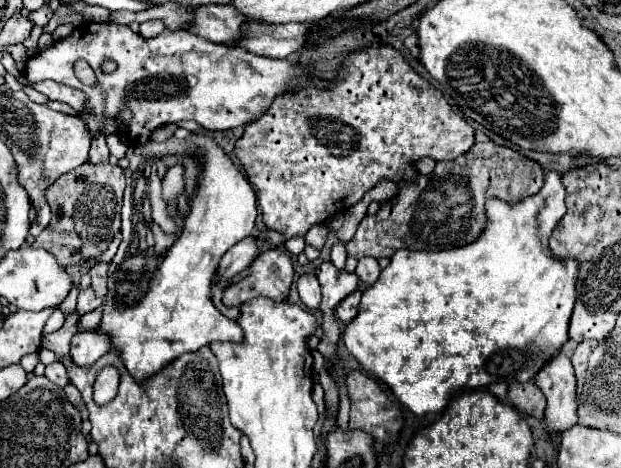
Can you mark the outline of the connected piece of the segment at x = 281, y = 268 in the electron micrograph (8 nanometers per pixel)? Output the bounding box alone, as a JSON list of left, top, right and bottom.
[222,249,294,307]

